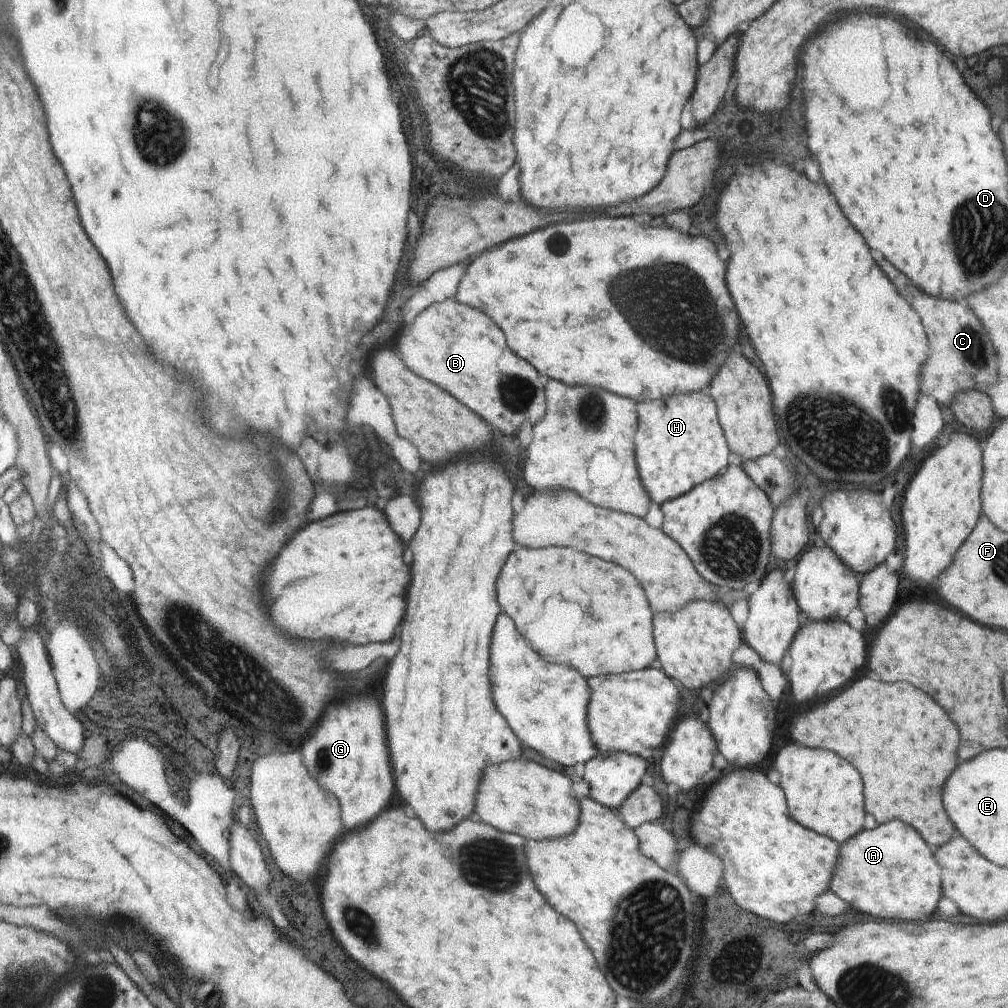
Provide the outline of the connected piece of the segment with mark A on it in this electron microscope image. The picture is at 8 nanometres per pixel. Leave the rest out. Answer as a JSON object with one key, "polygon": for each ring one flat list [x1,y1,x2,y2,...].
{"polygon":[[901,820,888,821,870,830,856,833,850,840,842,843,842,852,836,866,834,880,830,884,832,891,839,899,860,912,872,914,876,918,892,918,892,920,926,920,934,910,938,899,942,896,941,866,935,859,936,849,931,847,919,831]]}

